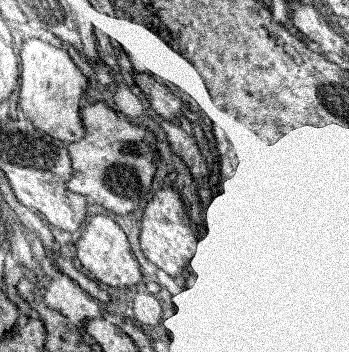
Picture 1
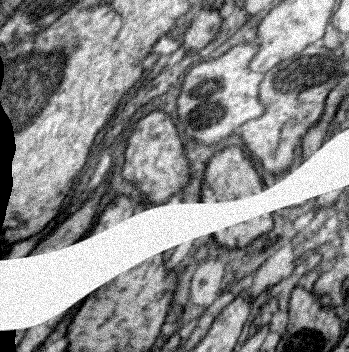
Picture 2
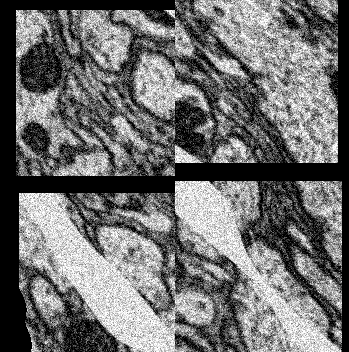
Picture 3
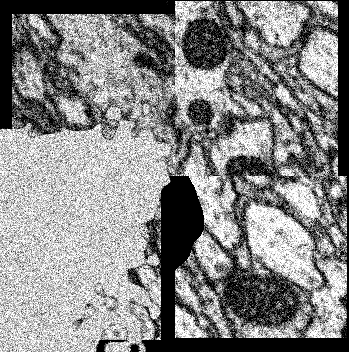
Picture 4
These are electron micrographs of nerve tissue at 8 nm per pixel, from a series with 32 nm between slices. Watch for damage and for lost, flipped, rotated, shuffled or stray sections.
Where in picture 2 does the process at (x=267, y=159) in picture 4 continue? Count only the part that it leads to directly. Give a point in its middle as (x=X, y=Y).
(x=310, y=333)

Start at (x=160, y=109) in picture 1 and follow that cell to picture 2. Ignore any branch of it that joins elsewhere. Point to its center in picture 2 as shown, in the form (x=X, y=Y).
(x=202, y=31)

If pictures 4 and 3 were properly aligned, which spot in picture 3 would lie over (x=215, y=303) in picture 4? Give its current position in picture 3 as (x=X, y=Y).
(x=57, y=350)

